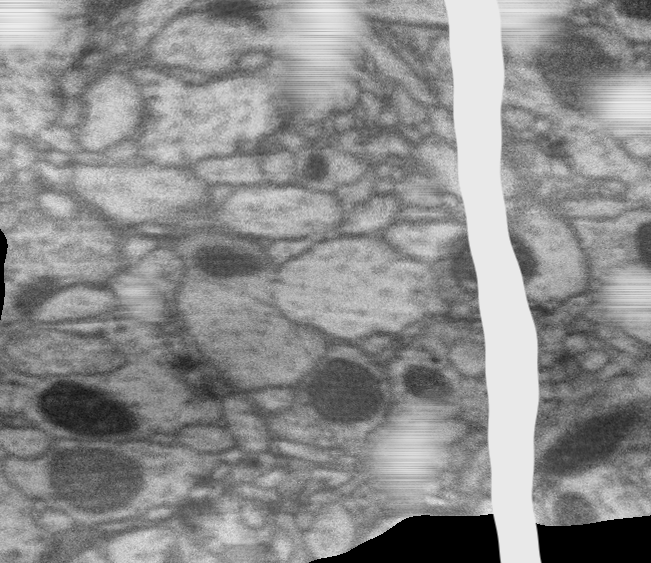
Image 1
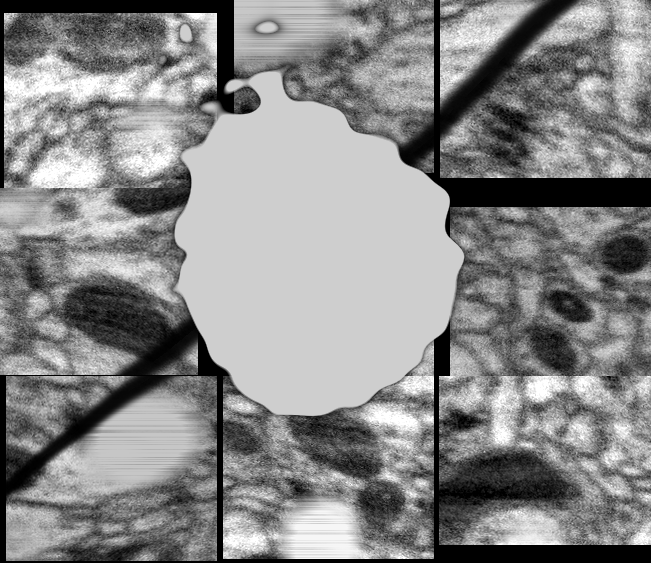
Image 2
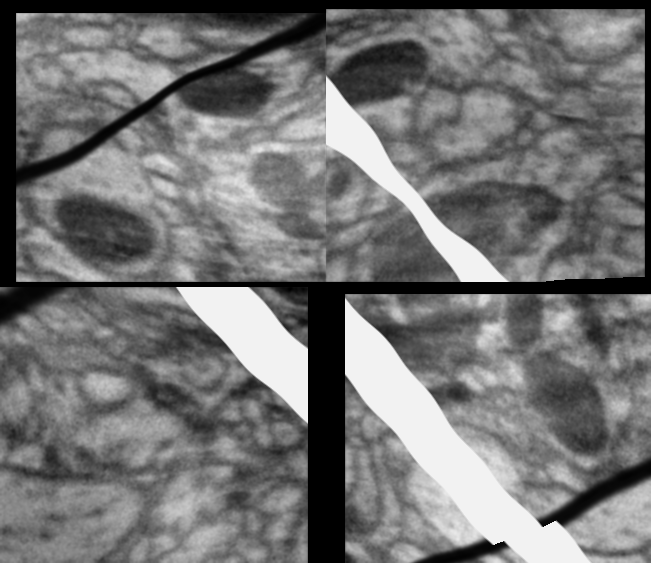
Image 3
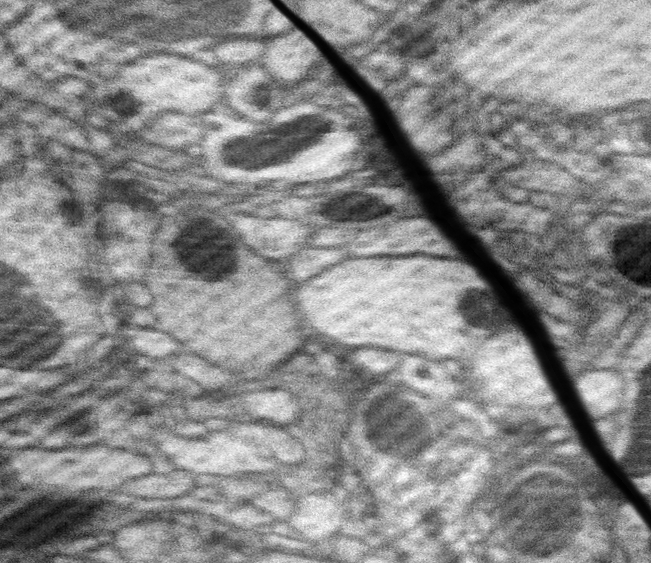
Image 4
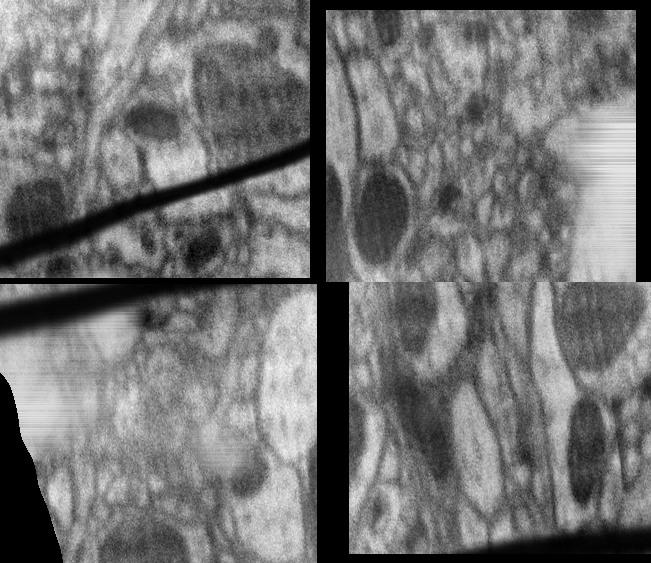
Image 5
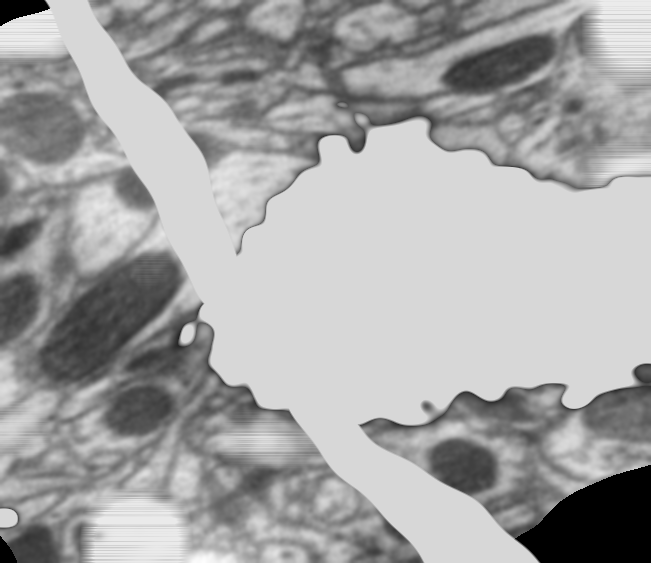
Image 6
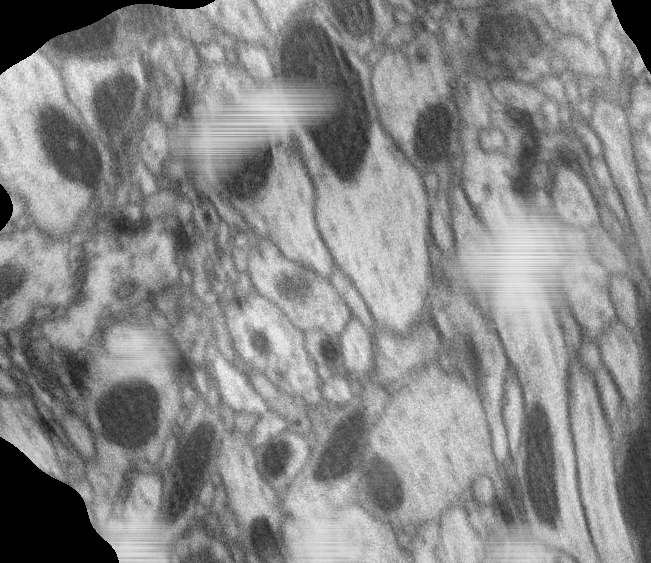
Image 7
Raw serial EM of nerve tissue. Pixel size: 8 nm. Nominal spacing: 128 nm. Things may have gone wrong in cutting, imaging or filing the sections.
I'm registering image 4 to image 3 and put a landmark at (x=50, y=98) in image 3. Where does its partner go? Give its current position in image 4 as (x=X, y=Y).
(x=270, y=420)

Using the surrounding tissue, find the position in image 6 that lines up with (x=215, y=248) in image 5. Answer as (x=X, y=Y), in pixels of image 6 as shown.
(x=482, y=408)

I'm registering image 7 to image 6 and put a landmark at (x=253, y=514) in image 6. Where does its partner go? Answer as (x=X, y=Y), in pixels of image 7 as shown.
(x=121, y=266)

